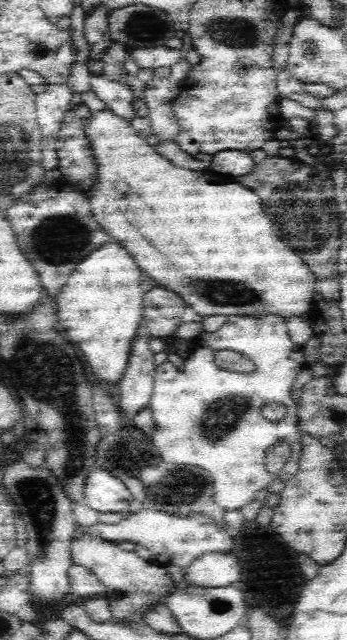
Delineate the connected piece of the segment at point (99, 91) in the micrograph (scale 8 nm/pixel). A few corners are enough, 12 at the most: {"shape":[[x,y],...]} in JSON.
{"shape":[[91,74],[95,95],[115,115],[133,121],[134,93],[104,74]]}

